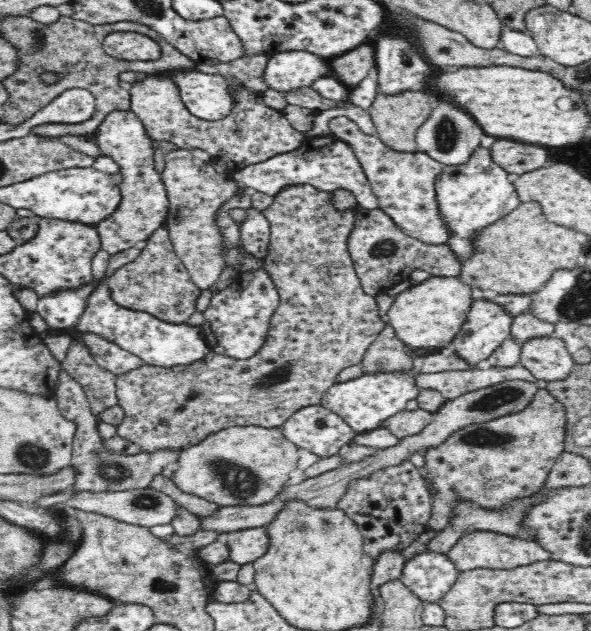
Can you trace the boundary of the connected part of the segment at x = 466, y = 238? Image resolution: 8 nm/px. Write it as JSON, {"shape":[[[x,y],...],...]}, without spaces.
{"shape":[[[478,147],[465,163],[445,166],[438,175],[435,182],[437,204],[443,222],[449,228],[449,235],[453,235],[445,243],[451,246],[459,261],[467,259],[474,252],[473,237],[482,227],[490,226],[522,202],[514,184],[507,177],[509,173],[493,162],[489,147]]]}

